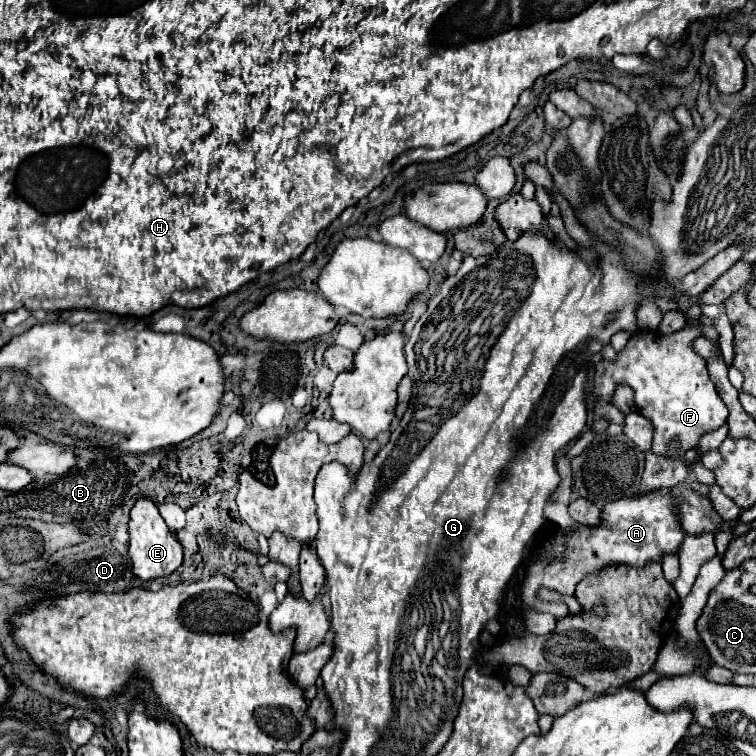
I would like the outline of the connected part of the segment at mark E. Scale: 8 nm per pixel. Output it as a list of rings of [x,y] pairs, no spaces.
[[[138,498],[128,522],[128,554],[132,560],[132,574],[140,580],[154,580],[160,576],[170,576],[182,564],[182,546],[176,540],[176,534],[170,532],[166,522],[162,520],[158,506],[152,500]]]

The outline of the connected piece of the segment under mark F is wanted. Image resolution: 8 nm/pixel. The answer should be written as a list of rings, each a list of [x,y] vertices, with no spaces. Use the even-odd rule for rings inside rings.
[[[686,326],[670,336],[638,330],[630,336],[626,348],[618,352],[614,362],[600,360],[594,364],[592,392],[598,398],[612,402],[614,388],[620,384],[626,384],[634,390],[634,406],[638,414],[648,418],[654,426],[652,452],[656,456],[682,460],[690,448],[698,446],[704,434],[720,428],[728,418],[726,404],[722,404],[712,380],[708,378],[706,360],[692,350],[692,340],[698,336],[700,332],[692,326]],[[674,440],[680,442],[680,450],[670,454]]]

